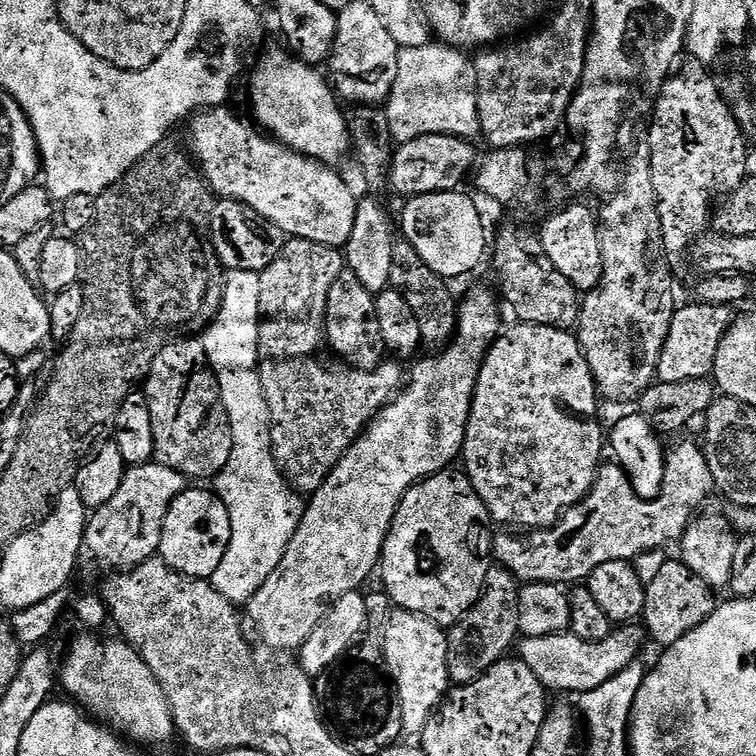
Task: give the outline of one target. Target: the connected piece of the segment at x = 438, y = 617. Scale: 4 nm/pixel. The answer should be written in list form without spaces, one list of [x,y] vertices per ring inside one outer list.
[[[460,470],[452,471],[435,472],[405,494],[392,519],[378,565],[378,576],[384,579],[384,588],[397,609],[416,612],[441,626],[458,623],[476,605],[493,559],[492,516],[467,475]]]

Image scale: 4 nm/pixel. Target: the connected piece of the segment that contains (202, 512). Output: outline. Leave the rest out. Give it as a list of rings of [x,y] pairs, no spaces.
[[[188,486],[170,506],[162,526],[159,559],[183,576],[211,581],[214,570],[230,546],[230,514],[215,491],[203,492],[203,487]]]

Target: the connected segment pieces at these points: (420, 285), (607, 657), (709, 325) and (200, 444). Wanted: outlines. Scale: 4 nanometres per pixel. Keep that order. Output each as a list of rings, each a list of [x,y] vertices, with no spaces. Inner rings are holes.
[[[403,238],[396,240],[394,262],[390,262],[390,288],[391,291],[402,294],[402,298],[406,298],[410,305],[410,310],[414,310],[414,318],[418,318],[418,330],[422,333],[422,345],[428,350],[443,349],[456,335],[458,300],[457,297],[452,297],[451,290],[444,284],[447,284],[445,277],[439,276],[434,270],[430,270],[430,266],[426,266],[426,262],[422,262],[418,250],[414,250],[412,243]]]
[[[640,626],[617,627],[602,641],[584,641],[571,630],[555,632],[552,636],[525,636],[518,644],[518,659],[530,666],[530,670],[534,670],[534,674],[549,693],[579,694],[598,690],[602,682],[610,682],[614,674],[637,663],[639,656],[636,655],[639,654],[644,640],[646,644],[646,632]]]
[[[693,303],[686,305],[685,308],[684,305],[677,307],[676,312],[672,315],[670,330],[664,339],[656,367],[656,380],[661,384],[702,380],[712,376],[718,346],[732,324],[734,312],[729,305]]]
[[[200,338],[173,340],[156,355],[142,391],[154,422],[154,460],[178,470],[189,481],[211,481],[230,462],[234,438],[220,397],[220,384]]]

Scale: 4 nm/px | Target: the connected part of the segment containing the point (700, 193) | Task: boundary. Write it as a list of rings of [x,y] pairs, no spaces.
[[[695,58],[687,62],[689,64],[681,72],[673,71],[668,79],[659,85],[660,97],[657,98],[656,109],[652,112],[652,129],[646,137],[654,178],[654,194],[658,198],[658,218],[662,222],[664,251],[669,254],[687,253],[696,239],[709,231],[710,205],[717,198],[733,192],[750,172],[749,141],[738,126],[728,104],[720,97],[715,75]]]

